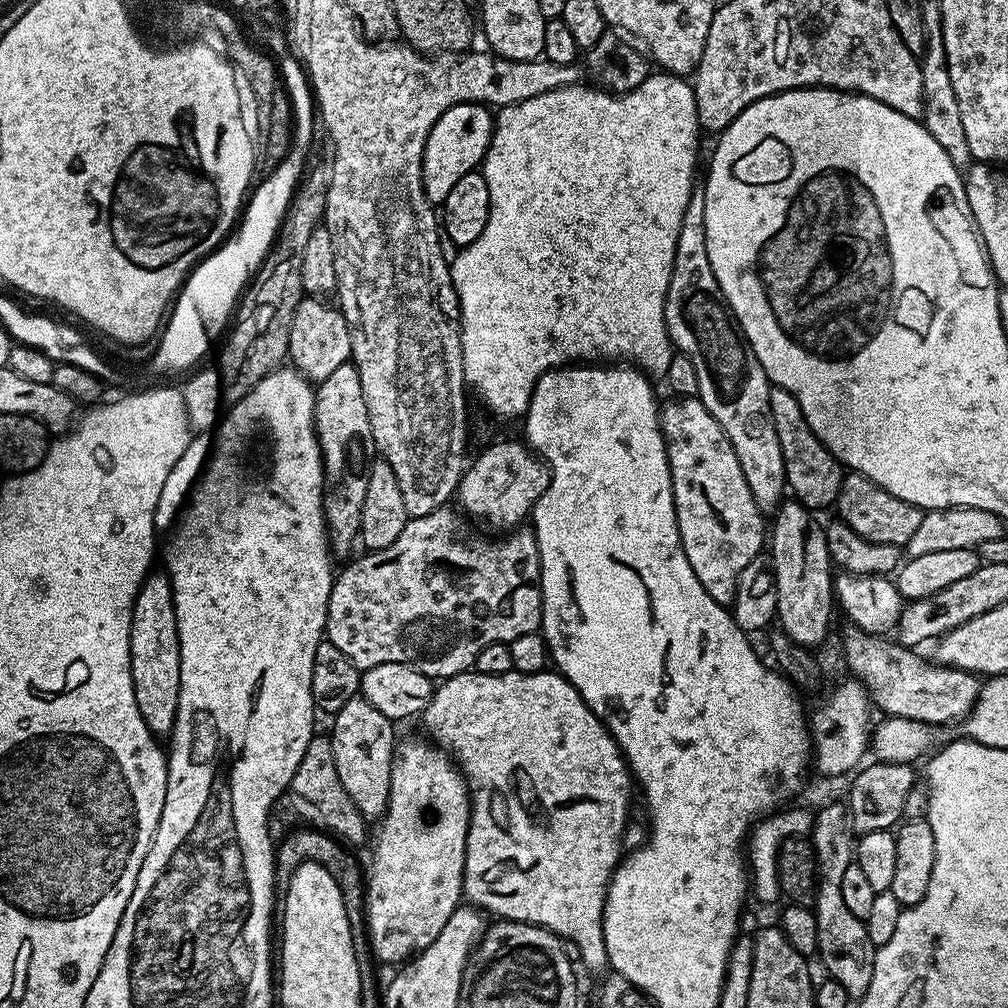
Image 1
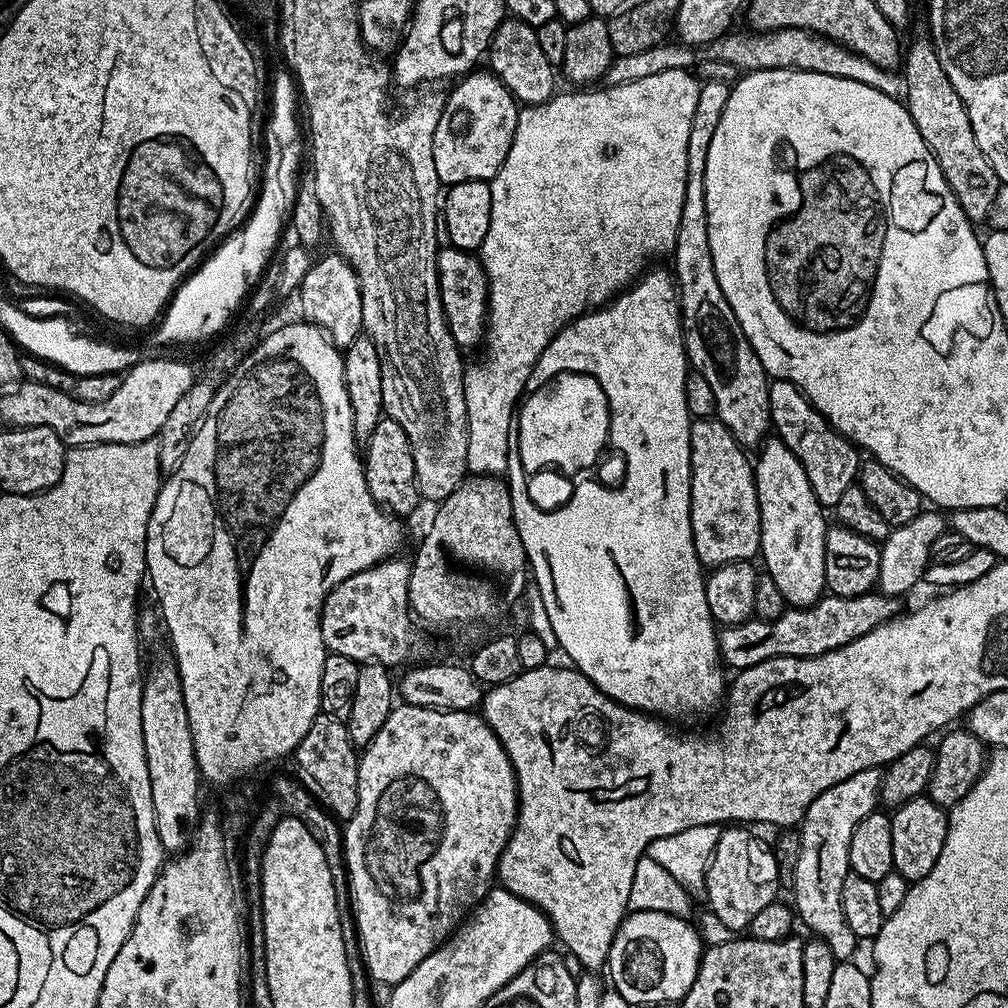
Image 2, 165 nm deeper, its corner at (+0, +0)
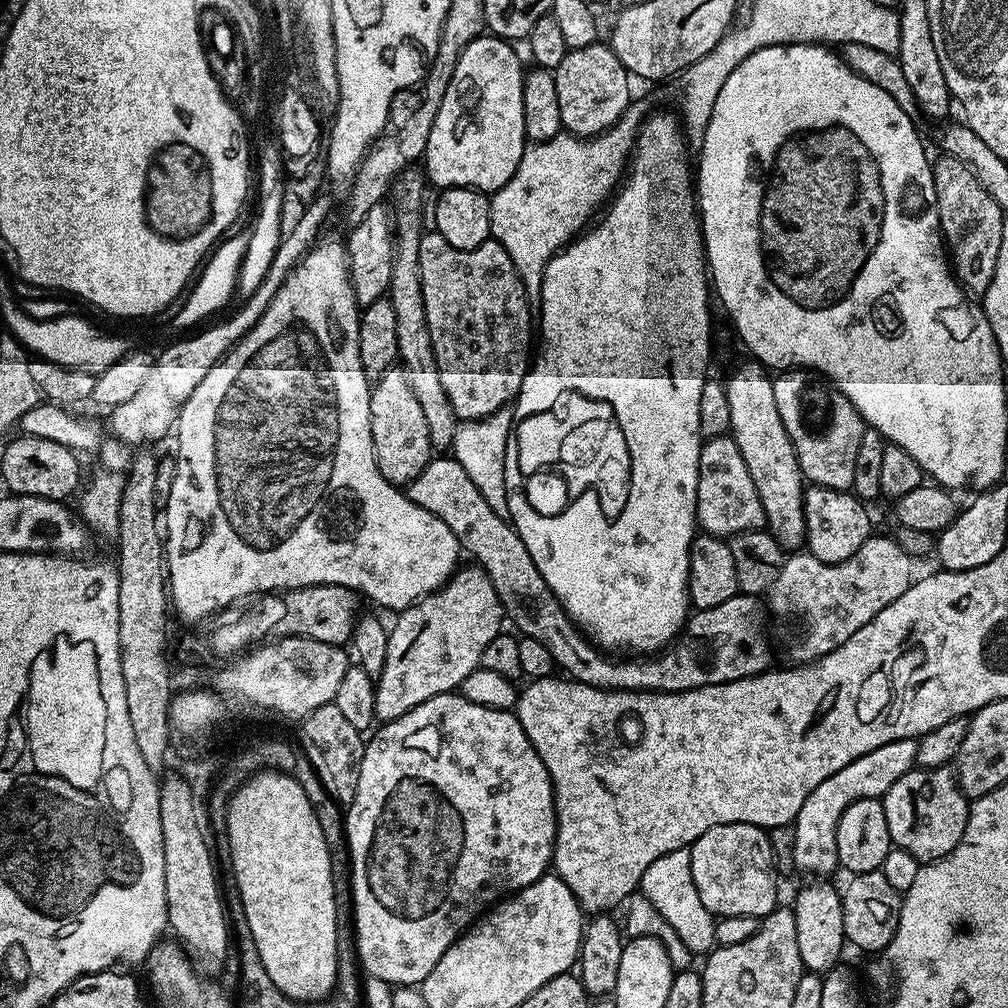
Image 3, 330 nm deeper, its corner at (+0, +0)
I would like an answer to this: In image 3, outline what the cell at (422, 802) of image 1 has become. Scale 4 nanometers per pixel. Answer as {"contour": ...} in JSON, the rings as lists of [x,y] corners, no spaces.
{"contour":[[[443,692],[426,702],[422,702],[418,706],[414,706],[414,710],[402,714],[398,719],[381,723],[379,727],[375,729],[375,732],[377,731],[376,737],[373,740],[369,739],[364,745],[362,766],[358,770],[358,790],[354,794],[352,803],[347,805],[346,819],[344,821],[344,830],[348,837],[348,855],[352,870],[352,907],[356,921],[356,954],[360,957],[361,969],[371,979],[381,980],[390,986],[419,986],[424,983],[425,978],[430,974],[430,970],[434,970],[434,966],[438,966],[438,958],[442,958],[442,954],[446,954],[446,950],[450,950],[450,946],[460,939],[465,929],[481,913],[491,908],[493,904],[511,896],[512,893],[520,892],[526,886],[538,882],[549,871],[552,862],[552,851],[556,845],[556,793],[552,790],[550,774],[546,770],[542,758],[538,758],[538,750],[534,750],[530,738],[526,738],[526,730],[522,730],[515,711],[503,708],[491,708],[490,706],[478,706],[478,702],[470,702],[465,696],[459,695],[456,692]]]}

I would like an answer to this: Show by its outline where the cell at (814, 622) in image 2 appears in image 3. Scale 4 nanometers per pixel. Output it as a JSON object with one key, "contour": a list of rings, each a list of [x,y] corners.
{"contour":[[[434,458],[428,463],[428,468],[422,470],[422,474],[412,480],[410,495],[413,502],[428,508],[430,514],[442,518],[442,522],[450,526],[454,538],[460,540],[461,549],[466,550],[467,555],[469,552],[470,555],[476,556],[475,563],[482,566],[484,573],[491,578],[494,590],[500,595],[500,605],[504,607],[507,619],[516,620],[517,626],[524,628],[520,629],[523,635],[532,636],[537,642],[542,642],[542,646],[546,646],[546,650],[554,654],[557,669],[563,672],[564,668],[565,677],[583,684],[618,686],[622,692],[689,692],[702,684],[729,684],[742,676],[756,676],[773,667],[772,648],[764,644],[765,605],[758,602],[757,597],[743,594],[726,598],[722,606],[710,606],[693,611],[682,629],[682,634],[676,637],[671,647],[651,658],[604,660],[605,653],[598,650],[597,645],[591,643],[588,637],[573,625],[568,613],[558,603],[555,594],[548,588],[546,578],[542,578],[538,566],[532,564],[530,550],[524,548],[524,543],[516,535],[516,529],[505,517],[490,510],[490,502],[486,502],[482,494],[476,492],[474,482],[470,482],[466,470],[460,468],[458,461],[454,458],[447,459]]]}

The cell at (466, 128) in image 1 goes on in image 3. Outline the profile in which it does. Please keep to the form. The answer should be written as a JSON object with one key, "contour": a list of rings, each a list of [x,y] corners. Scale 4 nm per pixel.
{"contour":[[[482,34],[477,40],[471,40],[466,50],[462,50],[454,66],[450,86],[446,86],[442,106],[438,106],[438,118],[434,118],[434,126],[430,126],[430,138],[422,157],[423,171],[431,183],[433,180],[437,184],[437,189],[475,188],[478,192],[491,194],[514,178],[514,170],[518,170],[518,162],[522,162],[526,147],[522,122],[522,90],[526,68],[520,65],[520,56],[512,48],[515,47],[507,40]]]}

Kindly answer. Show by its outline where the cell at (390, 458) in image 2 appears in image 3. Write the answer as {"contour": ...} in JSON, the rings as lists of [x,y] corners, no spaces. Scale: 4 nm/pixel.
{"contour":[[[393,366],[381,374],[371,385],[370,434],[374,438],[374,458],[382,478],[397,486],[408,486],[414,478],[428,468],[434,459],[434,449],[430,442],[430,430],[422,415],[422,406],[414,398],[410,378],[403,367]]]}

